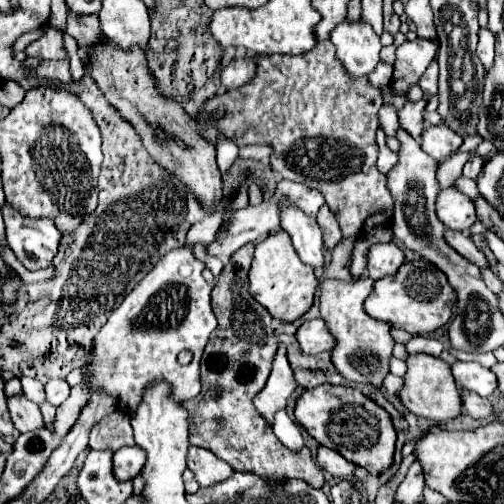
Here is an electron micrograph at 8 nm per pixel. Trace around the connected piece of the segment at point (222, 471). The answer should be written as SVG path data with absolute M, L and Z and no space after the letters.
M189 447L187 467L193 471L201 487L209 487L221 481L223 477L227 477L229 473L233 473L229 465L225 465L219 457L209 453L209 449L201 449L201 447Z

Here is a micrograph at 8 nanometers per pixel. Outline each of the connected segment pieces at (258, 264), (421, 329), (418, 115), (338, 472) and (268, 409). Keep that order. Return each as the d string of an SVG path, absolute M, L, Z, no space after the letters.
M277 231L255 247L255 259L249 271L249 293L271 313L271 317L285 323L299 319L303 313L309 311L317 285L319 281L313 269L309 269L309 265L305 265L297 257L289 233Z
M425 259L405 261L395 275L377 279L373 283L371 295L365 299L365 311L373 319L385 321L395 329L405 329L413 335L429 335L443 327L451 317L453 305L455 295L447 283L445 273Z
M427 97L417 101L417 103L407 101L405 107L399 111L399 123L413 139L417 139L425 129L423 127L423 109L425 109L425 105L427 105Z
M319 447L317 461L325 471L329 471L333 477L341 477L341 479L353 479L355 469L357 469L355 463L345 461L345 457L341 457L333 449L325 449L325 447Z
M279 345L277 357L273 359L273 369L271 369L269 381L261 389L261 393L257 393L257 397L253 399L257 411L265 417L265 421L269 425L273 423L273 413L287 405L287 397L293 393L295 385L297 383L293 379L293 371L291 371L289 361L287 361L285 345Z

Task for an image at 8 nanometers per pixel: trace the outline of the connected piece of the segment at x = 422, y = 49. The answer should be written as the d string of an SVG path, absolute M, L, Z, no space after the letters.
M425 39L405 41L403 45L399 45L395 71L393 71L393 79L391 79L393 93L407 97L409 87L419 83L421 75L429 67L435 53L437 53L437 45L433 41L425 41Z

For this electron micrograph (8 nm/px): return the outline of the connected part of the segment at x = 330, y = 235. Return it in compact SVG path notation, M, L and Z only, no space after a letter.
M327 205L321 207L321 211L317 215L317 223L319 223L321 231L323 231L323 243L325 243L325 247L333 249L341 241L341 229L339 229L335 213Z

